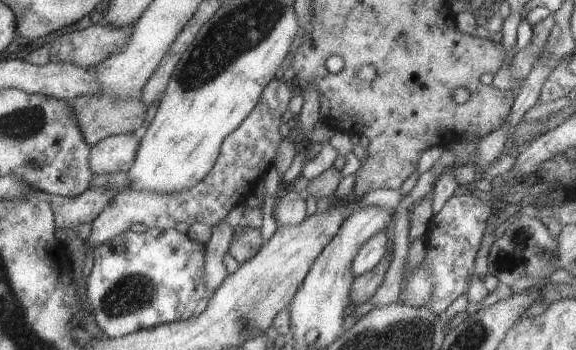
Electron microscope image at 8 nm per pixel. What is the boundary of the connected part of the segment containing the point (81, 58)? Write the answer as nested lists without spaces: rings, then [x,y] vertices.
[[[132,23],[124,28],[95,24],[80,31],[58,36],[49,44],[50,62],[66,62],[84,68],[93,67],[104,58],[108,58],[112,52],[120,50],[132,34],[132,28]]]

